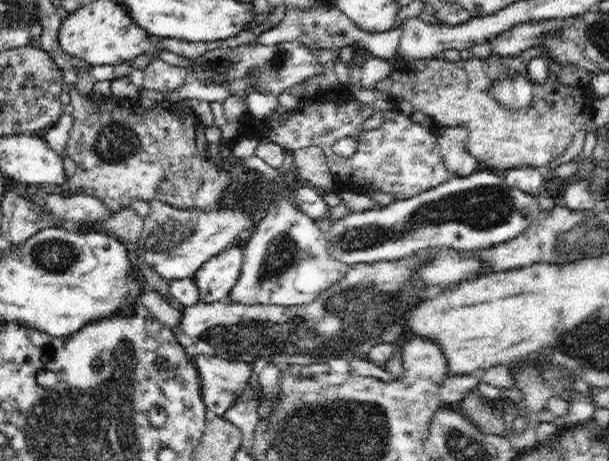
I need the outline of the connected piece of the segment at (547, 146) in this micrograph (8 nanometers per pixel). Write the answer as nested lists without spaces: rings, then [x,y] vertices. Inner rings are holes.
[[[530,47],[523,50],[520,55],[514,57],[498,57],[491,55],[489,58],[471,60],[461,60],[458,62],[450,62],[444,58],[422,59],[410,62],[412,64],[412,72],[406,74],[406,70],[396,70],[384,80],[380,80],[373,89],[387,92],[388,95],[396,97],[400,101],[408,101],[415,110],[429,116],[434,124],[444,126],[444,129],[464,127],[468,132],[466,140],[467,151],[479,160],[492,168],[493,171],[502,173],[512,168],[532,167],[543,170],[549,162],[562,155],[562,152],[570,146],[572,138],[575,136],[576,130],[584,126],[586,122],[586,112],[584,114],[574,114],[574,102],[568,100],[568,94],[574,94],[574,88],[563,86],[557,80],[557,75],[562,70],[561,66],[556,64],[556,60],[550,61],[550,76],[544,83],[532,84],[534,98],[532,98],[532,106],[526,108],[521,107],[518,110],[507,108],[500,105],[489,94],[489,87],[494,86],[495,79],[504,76],[505,70],[510,70],[510,77],[529,77],[528,62],[532,58],[546,58],[550,60],[548,55],[541,48]]]

